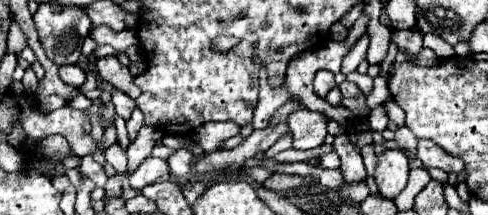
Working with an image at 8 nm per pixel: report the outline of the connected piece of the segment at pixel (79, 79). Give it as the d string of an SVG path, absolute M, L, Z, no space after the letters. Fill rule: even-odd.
M60 66L60 78L74 88L80 88L86 82L86 74L78 66Z

